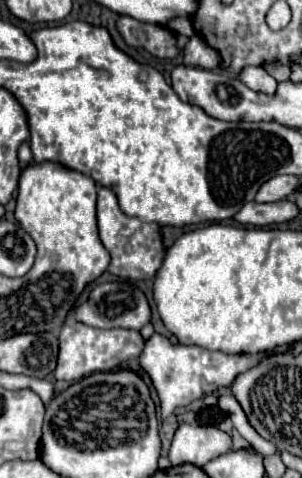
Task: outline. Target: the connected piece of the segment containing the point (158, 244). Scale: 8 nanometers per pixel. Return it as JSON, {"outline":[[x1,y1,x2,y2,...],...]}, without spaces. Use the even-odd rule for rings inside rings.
{"outline":[[110,188,98,190,98,234,104,248,110,252,108,272,118,278,130,280,148,280,152,278,164,260,164,242,160,234,160,224,156,222,142,222,124,214,118,206,118,198]]}

